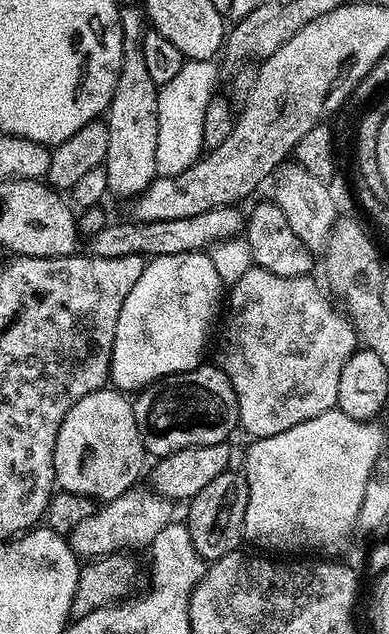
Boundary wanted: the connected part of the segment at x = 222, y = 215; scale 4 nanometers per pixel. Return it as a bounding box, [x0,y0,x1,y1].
[89,207,244,258]

